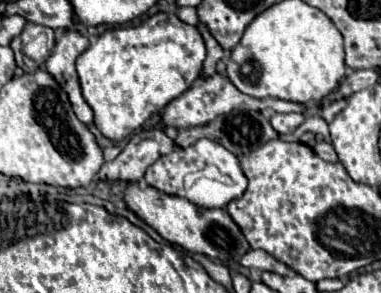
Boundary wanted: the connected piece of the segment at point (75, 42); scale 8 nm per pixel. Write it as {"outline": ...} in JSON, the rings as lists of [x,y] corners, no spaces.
{"outline":[[[66,30],[64,36],[56,42],[50,58],[46,60],[46,70],[54,76],[54,80],[58,80],[58,84],[62,84],[62,88],[70,96],[70,104],[78,120],[84,122],[86,126],[94,126],[94,112],[82,98],[80,82],[74,66],[78,54],[82,54],[88,48],[88,44],[90,44],[88,38],[82,36],[80,32]]]}

